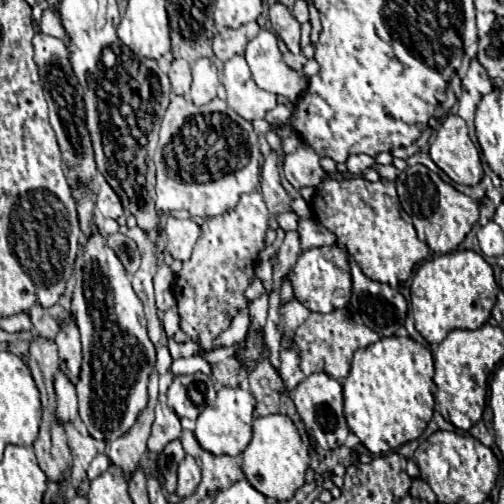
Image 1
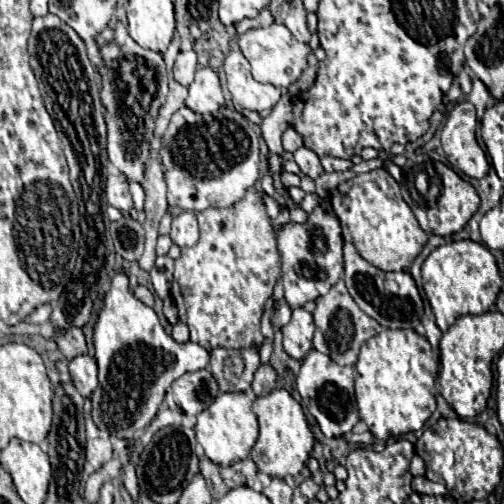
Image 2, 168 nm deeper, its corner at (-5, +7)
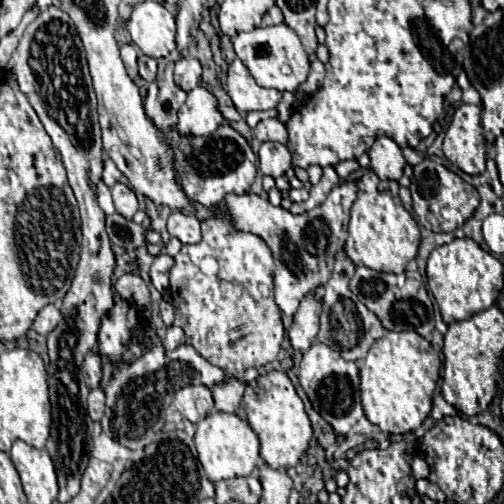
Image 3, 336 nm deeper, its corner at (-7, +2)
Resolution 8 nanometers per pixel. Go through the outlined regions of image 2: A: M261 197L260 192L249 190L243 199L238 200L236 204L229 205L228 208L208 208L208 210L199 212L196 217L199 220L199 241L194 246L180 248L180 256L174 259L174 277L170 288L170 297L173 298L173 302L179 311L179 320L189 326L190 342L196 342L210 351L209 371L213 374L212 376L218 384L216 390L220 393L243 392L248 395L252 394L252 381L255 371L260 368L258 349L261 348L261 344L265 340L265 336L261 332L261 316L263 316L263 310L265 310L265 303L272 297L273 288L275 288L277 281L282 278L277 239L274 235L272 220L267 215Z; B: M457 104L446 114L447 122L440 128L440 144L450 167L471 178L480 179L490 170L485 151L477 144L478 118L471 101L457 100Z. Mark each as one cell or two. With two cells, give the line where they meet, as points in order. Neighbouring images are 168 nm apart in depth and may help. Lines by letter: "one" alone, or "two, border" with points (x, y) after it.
A: two, border (257, 349), (254, 346), (242, 347), (240, 349), (214, 347), (210, 351)
B: one

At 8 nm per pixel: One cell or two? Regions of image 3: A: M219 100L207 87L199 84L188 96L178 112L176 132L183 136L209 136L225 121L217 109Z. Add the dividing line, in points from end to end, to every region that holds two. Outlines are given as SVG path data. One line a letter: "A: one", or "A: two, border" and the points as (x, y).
A: one

